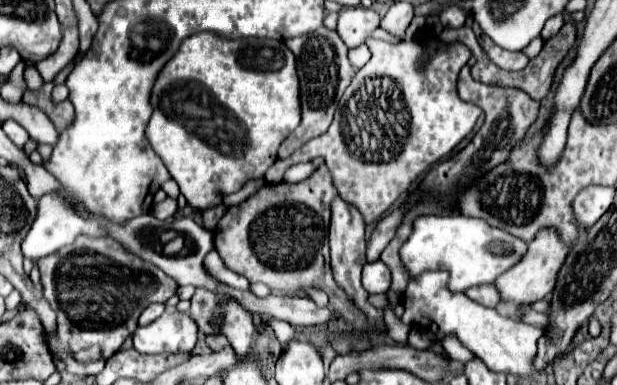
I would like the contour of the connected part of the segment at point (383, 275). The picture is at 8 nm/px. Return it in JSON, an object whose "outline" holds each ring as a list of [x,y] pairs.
{"outline":[[[378,260],[372,264],[364,264],[362,268],[362,286],[368,294],[384,294],[390,288],[390,270]]]}

